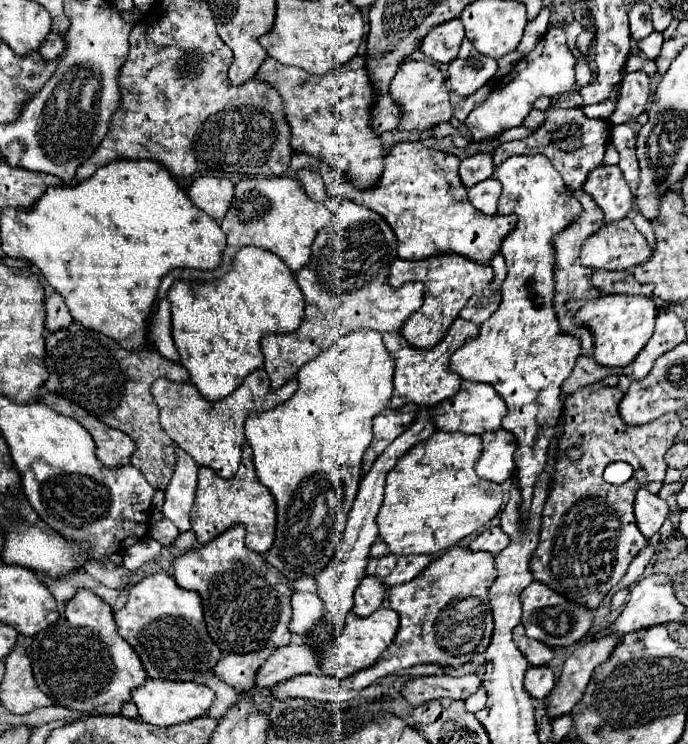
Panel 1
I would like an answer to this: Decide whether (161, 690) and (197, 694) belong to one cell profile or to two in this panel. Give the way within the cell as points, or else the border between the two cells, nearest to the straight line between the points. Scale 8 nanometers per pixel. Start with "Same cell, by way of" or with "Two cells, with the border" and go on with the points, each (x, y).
Same cell, by way of (164, 689)

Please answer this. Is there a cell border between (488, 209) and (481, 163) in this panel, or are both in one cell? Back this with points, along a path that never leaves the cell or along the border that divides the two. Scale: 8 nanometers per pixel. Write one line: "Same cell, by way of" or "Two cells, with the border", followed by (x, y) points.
Two cells, with the border (467, 188), (472, 187), (473, 185), (476, 185), (477, 183), (480, 183), (481, 181), (484, 181), (485, 179), (488, 179), (489, 177), (493, 176)

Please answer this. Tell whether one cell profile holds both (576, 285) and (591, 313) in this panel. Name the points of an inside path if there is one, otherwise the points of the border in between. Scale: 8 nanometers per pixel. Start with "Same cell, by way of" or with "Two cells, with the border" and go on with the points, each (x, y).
Two cells, with the border (592, 356), (594, 347), (593, 334), (585, 324), (578, 324), (575, 321), (575, 315), (586, 302), (596, 299), (602, 294)

